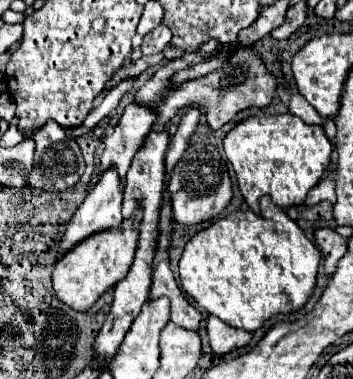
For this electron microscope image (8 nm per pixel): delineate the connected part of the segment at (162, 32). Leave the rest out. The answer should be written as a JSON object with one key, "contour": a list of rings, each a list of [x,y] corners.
{"contour":[[[159,25],[155,27],[151,33],[147,33],[143,37],[143,43],[141,43],[141,53],[143,55],[151,55],[151,53],[159,53],[163,51],[163,47],[171,41],[171,31],[167,25]]]}

